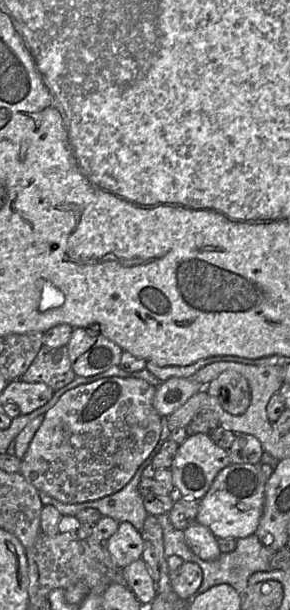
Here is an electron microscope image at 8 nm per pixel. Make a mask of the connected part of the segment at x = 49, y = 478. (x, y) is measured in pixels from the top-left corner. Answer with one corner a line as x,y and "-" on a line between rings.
105,377
65,392
44,414
43,422
21,460
19,473
39,492
75,504
95,501
121,490
156,446
161,416
153,406
156,387
143,379

